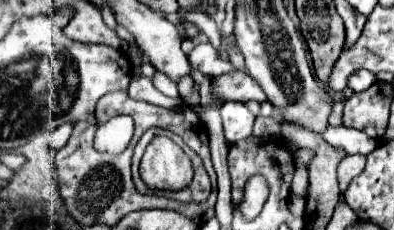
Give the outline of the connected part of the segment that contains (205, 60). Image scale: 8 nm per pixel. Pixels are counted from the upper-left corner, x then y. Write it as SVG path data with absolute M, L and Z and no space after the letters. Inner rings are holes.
M203 42L203 44L197 44L193 48L193 52L189 54L189 62L193 68L197 68L199 72L203 74L211 74L211 76L221 76L225 72L231 72L231 64L227 60L223 60L219 56L219 52L209 44L209 42Z

